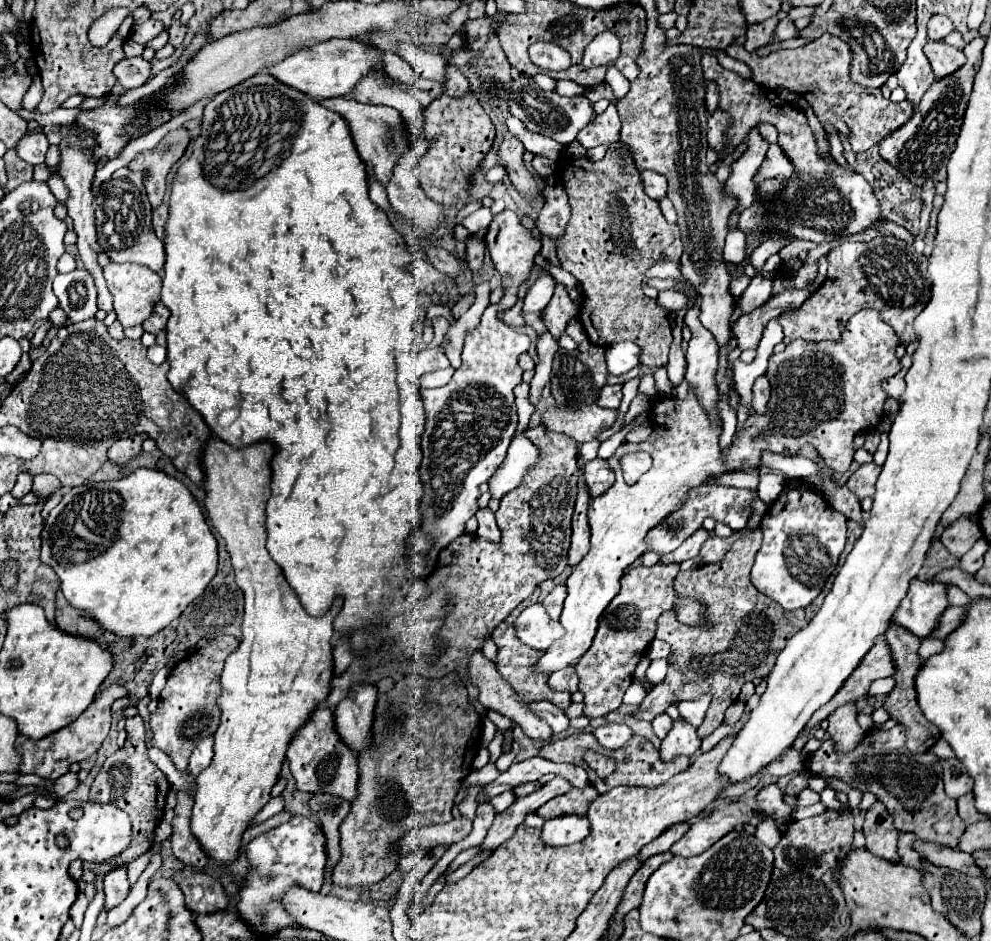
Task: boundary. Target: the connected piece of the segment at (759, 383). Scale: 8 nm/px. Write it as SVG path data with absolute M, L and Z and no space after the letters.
M763 375L753 385L753 405L759 415L763 415L769 409L769 395L771 395L771 387L769 387L767 377Z

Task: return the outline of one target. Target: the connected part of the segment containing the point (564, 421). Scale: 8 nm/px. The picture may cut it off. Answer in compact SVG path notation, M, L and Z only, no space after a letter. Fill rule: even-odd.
M585 405L585 409L549 407L543 415L543 425L549 431L573 437L577 443L585 443L599 437L601 431L609 429L617 417L617 409L603 409L599 405Z

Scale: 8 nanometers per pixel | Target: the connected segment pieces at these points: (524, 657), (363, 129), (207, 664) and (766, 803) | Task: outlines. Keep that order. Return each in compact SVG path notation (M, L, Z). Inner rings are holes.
M505 621L499 623L499 627L495 627L495 631L491 633L491 639L495 641L495 645L497 645L497 649L499 649L497 661L495 661L497 671L501 673L501 677L513 687L513 691L515 691L525 703L549 699L549 701L553 701L553 703L555 703L557 707L561 707L561 709L567 709L567 707L571 705L571 693L557 693L557 691L549 689L549 687L547 687L547 677L549 677L549 675L533 669L533 661L537 661L537 657L541 657L541 651L535 651L535 649L523 645L521 641L517 641L513 625L509 625L509 623L505 623Z
M335 97L335 99L325 99L321 101L321 105L329 107L331 111L337 111L341 117L347 119L349 127L351 127L351 135L357 147L357 153L361 155L361 159L367 165L367 173L379 181L381 185L387 185L391 175L393 175L393 167L397 165L399 157L409 149L409 131L407 131L407 123L403 119L403 115L387 105L367 105L367 103L359 103L353 97Z
M221 635L209 641L205 647L181 659L169 673L167 683L159 697L159 707L151 713L149 727L153 731L153 745L165 751L177 769L187 769L189 757L197 741L209 733L213 733L219 725L219 709L217 697L221 693L219 677L229 653L237 649L239 641L233 635Z
M777 783L765 785L765 787L759 791L759 795L757 795L755 801L757 801L757 805L759 805L769 817L773 817L775 821L777 821L777 819L787 819L787 817L791 817L793 807L783 801L783 793L781 793L781 789L779 789Z

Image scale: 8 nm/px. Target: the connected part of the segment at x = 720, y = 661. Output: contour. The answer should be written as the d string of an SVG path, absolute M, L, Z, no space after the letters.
M761 529L753 533L753 537L743 537L735 541L723 561L715 565L703 565L691 571L679 571L673 581L677 597L695 597L706 605L705 627L690 627L677 621L677 613L665 611L657 619L655 637L663 639L671 645L669 655L669 671L661 685L653 687L643 703L639 705L633 717L653 721L655 715L665 713L665 703L671 703L671 697L677 699L697 699L705 693L711 695L711 705L705 713L703 723L697 729L701 739L709 737L721 723L723 713L733 701L739 697L739 689L743 683L751 681L753 671L765 671L765 675L773 669L773 663L785 643L807 625L805 611L785 611L777 601L759 593L751 581L751 565L755 553L761 545Z

